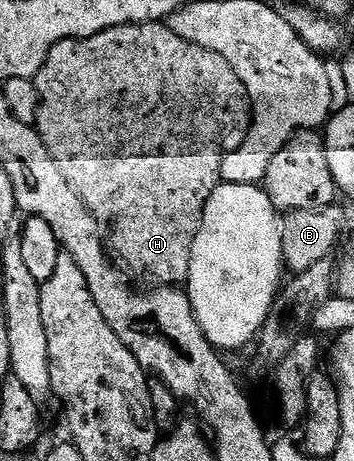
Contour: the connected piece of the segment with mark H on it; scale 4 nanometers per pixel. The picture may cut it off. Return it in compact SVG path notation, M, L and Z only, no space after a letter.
M165 21L145 22L113 26L87 38L60 40L54 45L52 52L48 52L40 72L34 78L34 87L38 90L37 132L44 140L52 160L56 160L64 180L68 180L70 187L78 193L79 200L94 213L99 223L108 227L108 246L113 257L123 267L131 266L136 273L143 274L150 284L177 287L185 283L192 256L192 244L202 223L202 213L208 204L208 196L212 196L214 189L222 182L223 157L227 152L236 149L250 131L250 97L246 94L240 76L236 76L232 64L228 64L224 56L208 48L200 48L200 44L180 40L180 36L176 36L176 32L172 32L172 28Z

